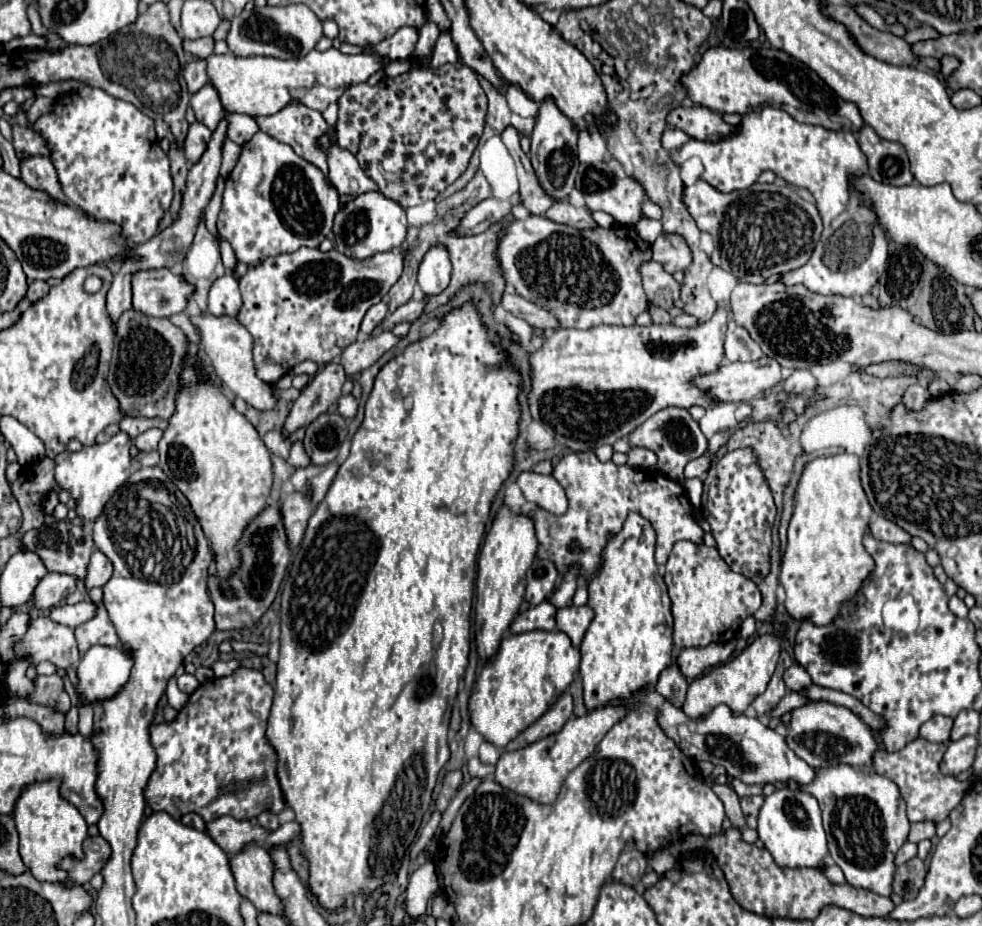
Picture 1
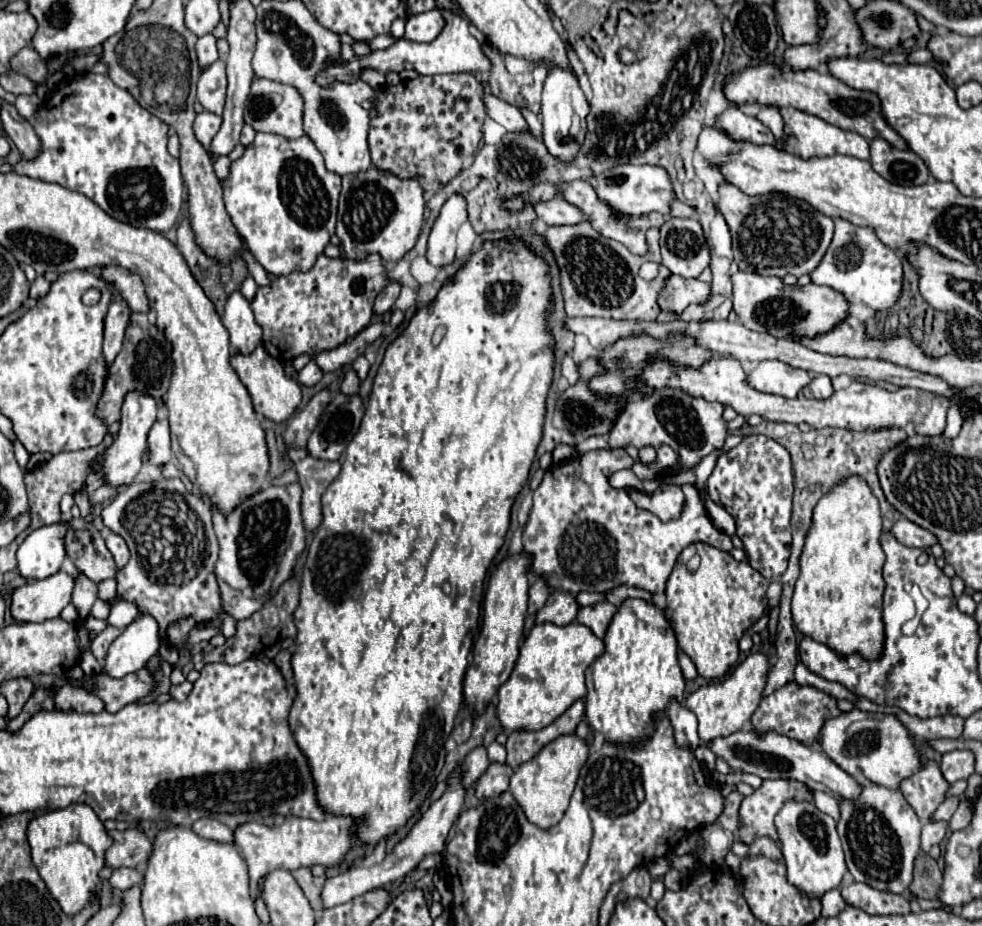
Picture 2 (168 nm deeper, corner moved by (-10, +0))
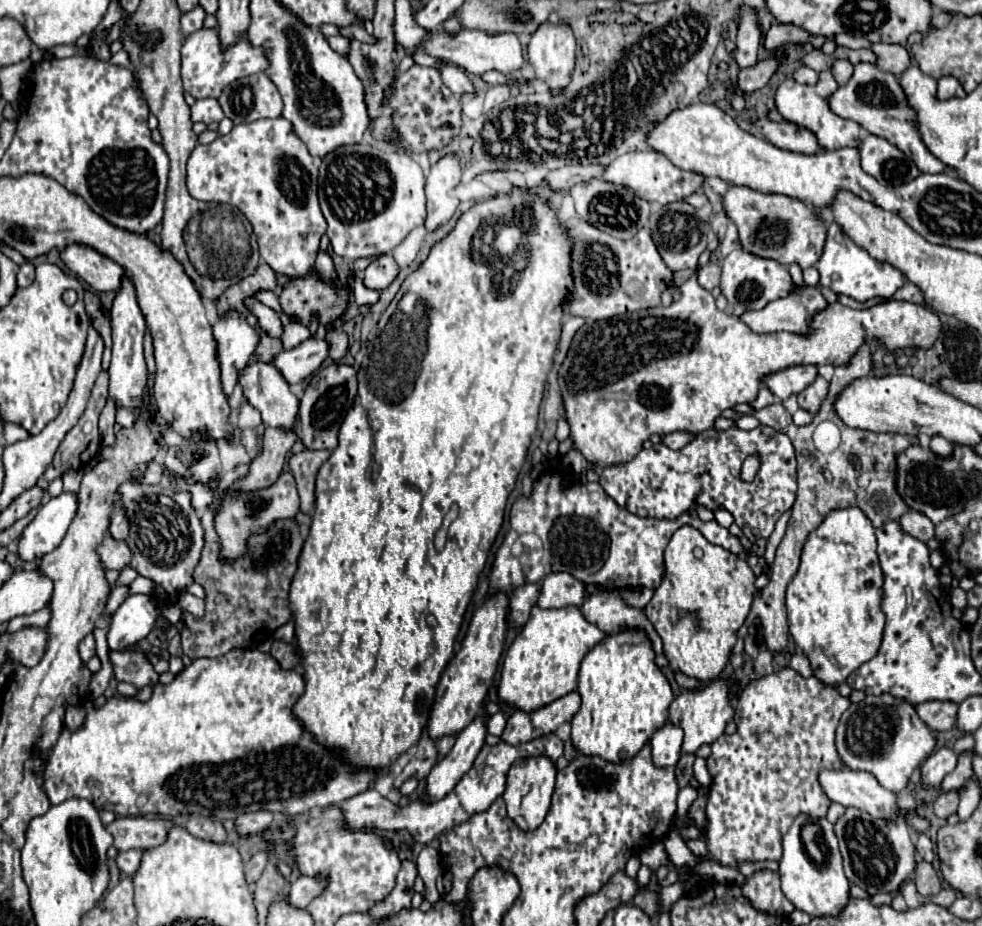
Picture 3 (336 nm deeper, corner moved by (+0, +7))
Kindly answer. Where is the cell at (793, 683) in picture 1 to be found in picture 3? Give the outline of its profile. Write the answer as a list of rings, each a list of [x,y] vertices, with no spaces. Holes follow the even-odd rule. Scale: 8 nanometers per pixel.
[[[924,702],[916,706],[916,714],[930,730],[952,730],[956,722],[958,704],[954,702]]]

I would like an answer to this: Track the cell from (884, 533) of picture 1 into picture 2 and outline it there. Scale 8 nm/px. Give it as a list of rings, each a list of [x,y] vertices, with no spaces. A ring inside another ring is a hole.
[[[902,517],[900,521],[894,523],[892,533],[902,545],[908,545],[908,547],[932,547],[938,541],[934,533],[930,533],[924,527],[908,521],[906,517]]]

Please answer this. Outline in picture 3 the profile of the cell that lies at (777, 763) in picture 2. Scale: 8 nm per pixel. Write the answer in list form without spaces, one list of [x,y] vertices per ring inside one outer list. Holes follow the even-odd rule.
[[[846,766],[840,768],[840,770],[820,770],[818,782],[820,782],[822,790],[826,792],[826,796],[828,796],[832,802],[838,802],[838,804],[842,804],[842,806],[854,806],[854,808],[858,808],[858,810],[864,810],[864,812],[868,812],[868,814],[872,814],[872,816],[886,818],[886,820],[892,820],[896,814],[902,814],[902,816],[906,818],[906,822],[912,824],[912,828],[916,830],[916,834],[924,832],[924,830],[930,826],[926,818],[920,818],[918,814],[912,814],[910,810],[908,810],[908,812],[900,810],[898,804],[896,804],[894,792],[882,788],[882,786],[876,782],[876,778],[874,778],[872,774],[868,774],[868,772],[856,772],[856,770],[850,770],[850,768],[846,768]]]

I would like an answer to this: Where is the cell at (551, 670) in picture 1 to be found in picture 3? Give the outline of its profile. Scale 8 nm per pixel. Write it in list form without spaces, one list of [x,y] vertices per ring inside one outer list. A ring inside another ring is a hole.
[[[576,606],[560,610],[532,608],[530,620],[508,648],[502,674],[498,682],[498,698],[508,708],[518,708],[526,714],[552,704],[554,700],[574,692],[578,686],[578,668],[582,658],[592,650],[606,634],[590,624]]]

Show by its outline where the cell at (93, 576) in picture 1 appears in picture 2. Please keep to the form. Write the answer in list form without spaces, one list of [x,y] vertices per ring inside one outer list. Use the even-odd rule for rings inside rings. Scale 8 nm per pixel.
[[[110,533],[110,537],[106,539],[106,545],[108,545],[108,549],[112,551],[114,559],[118,561],[118,569],[122,569],[122,567],[128,563],[128,559],[130,559],[130,551],[128,551],[126,541],[124,541],[120,535]]]

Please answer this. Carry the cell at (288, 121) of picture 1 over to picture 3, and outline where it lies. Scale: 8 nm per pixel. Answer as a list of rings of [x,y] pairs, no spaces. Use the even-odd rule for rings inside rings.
[[[264,72],[228,84],[218,102],[234,124],[248,124],[260,118],[280,118],[284,108],[276,84]]]

